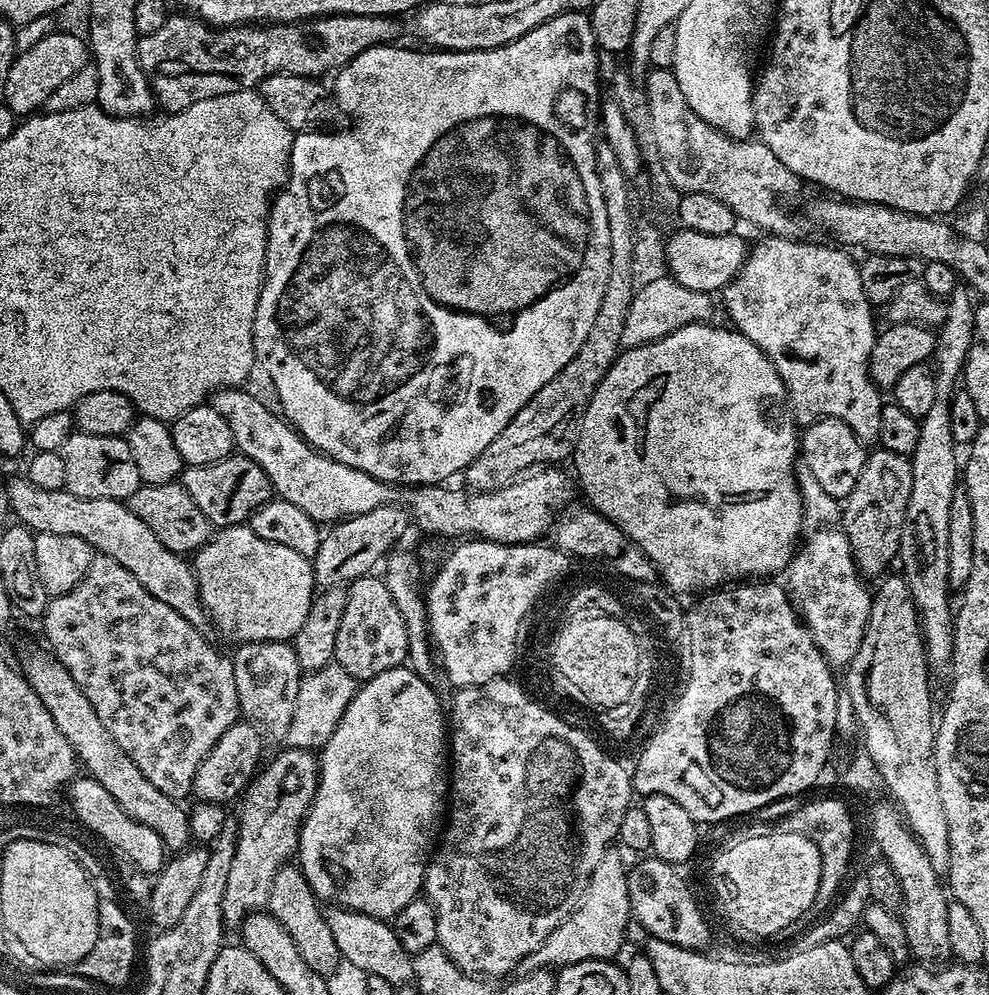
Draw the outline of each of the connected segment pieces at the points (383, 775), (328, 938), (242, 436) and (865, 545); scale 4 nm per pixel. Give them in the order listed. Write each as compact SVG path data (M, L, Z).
M405 666L369 680L359 689L353 698L352 705L346 710L341 724L337 726L336 732L324 744L326 745L324 754L322 753L319 757L320 784L317 787L312 807L306 813L300 833L300 860L316 870L317 877L315 876L315 879L318 881L319 891L324 893L330 891L332 887L336 887L336 896L340 899L337 901L344 908L366 913L373 916L374 919L387 922L406 910L424 892L426 861L429 859L428 847L432 844L432 831L435 830L440 811L444 808L444 792L446 796L450 788L449 773L447 771L444 773L444 767L447 769L450 764L450 732L447 727L444 729L446 710L444 714L444 708L440 705L435 690L427 683L429 681L425 677Z
M284 867L274 878L273 892L268 899L267 911L289 932L302 958L313 972L331 974L342 961L338 943L334 940L333 931L327 924L325 909L320 908L321 897L313 881L311 879L308 881L298 869L293 867Z
M261 399L256 401L252 418L236 418L236 414L226 418L235 438L237 451L266 470L272 489L279 499L305 511L316 524L330 526L388 506L400 506L408 511L414 509L413 485L380 482L362 471L350 469L339 459L326 456L274 416L268 404Z
M883 450L873 451L869 455L862 478L858 478L858 486L854 486L843 505L842 523L842 531L848 536L856 566L865 577L878 576L884 571L887 573L892 559L894 562L899 557L900 533L916 480L914 464L909 457Z

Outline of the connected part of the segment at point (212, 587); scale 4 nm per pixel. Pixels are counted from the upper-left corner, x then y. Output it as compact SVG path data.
M251 526L225 528L217 531L205 548L194 556L194 571L200 587L200 601L216 624L237 645L252 643L282 643L295 641L312 616L312 606L318 595L318 583L313 561L307 556L268 542L254 534Z

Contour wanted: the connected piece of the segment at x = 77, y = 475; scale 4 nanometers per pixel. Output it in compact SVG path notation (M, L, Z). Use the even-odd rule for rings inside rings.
M77 434L70 438L70 442L66 442L62 455L67 491L74 493L78 498L127 502L134 494L138 494L144 484L142 474L138 470L138 462L134 462L134 450L130 450L125 437Z

